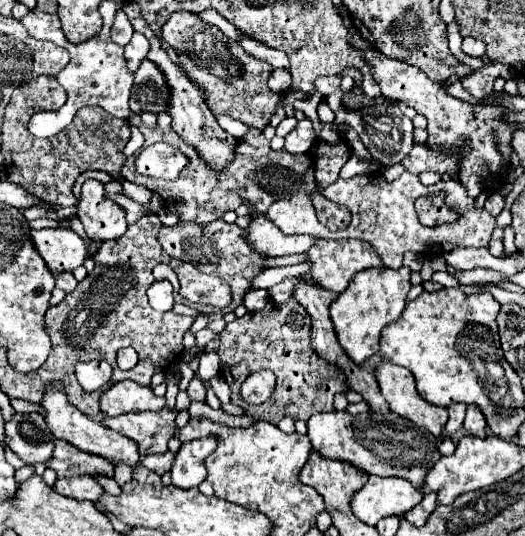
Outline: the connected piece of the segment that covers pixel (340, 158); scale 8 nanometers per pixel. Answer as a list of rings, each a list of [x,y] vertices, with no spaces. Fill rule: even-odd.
[[[343,137],[339,139],[337,145],[317,139],[315,147],[311,147],[309,155],[311,155],[313,167],[315,167],[315,181],[319,183],[319,187],[329,187],[331,183],[337,181],[341,167],[347,163],[347,159],[351,155],[351,149],[349,149],[349,143],[343,141]]]

